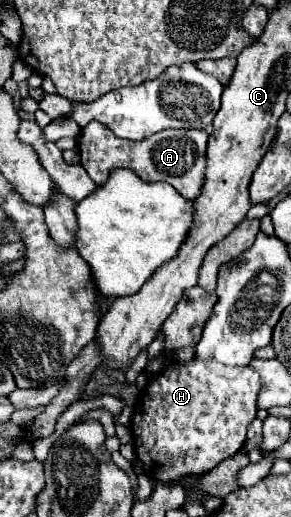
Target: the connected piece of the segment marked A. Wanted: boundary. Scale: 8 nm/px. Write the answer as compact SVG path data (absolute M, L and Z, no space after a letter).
M91 121L85 129L81 129L77 147L81 165L97 185L103 185L113 169L125 167L135 171L141 181L165 181L187 199L195 199L197 193L201 193L201 185L205 185L207 139L209 135L197 129L163 129L141 141L125 141L121 137L115 137L115 133L109 133L109 129L105 129L105 125L99 121Z

